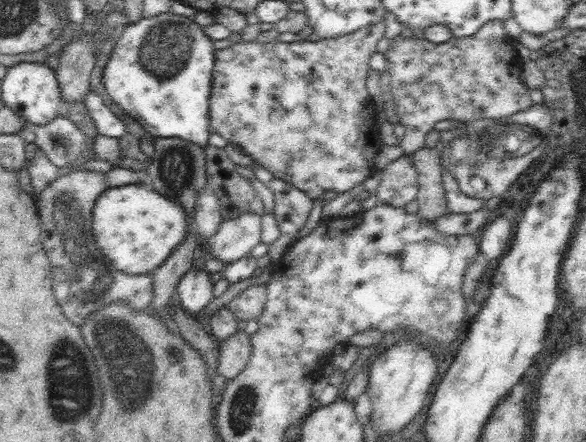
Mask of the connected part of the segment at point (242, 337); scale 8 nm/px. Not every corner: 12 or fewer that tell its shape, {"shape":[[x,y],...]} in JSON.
{"shape":[[244,331],[218,341],[218,374],[233,379],[251,358]]}

